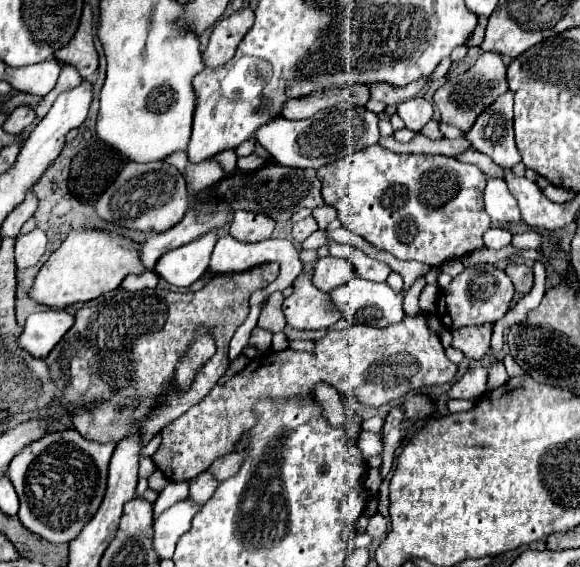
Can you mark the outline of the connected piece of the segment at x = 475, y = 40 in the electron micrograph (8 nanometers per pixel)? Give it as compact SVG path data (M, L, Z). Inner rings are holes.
M478 18L478 26L476 26L476 30L472 32L472 36L468 38L468 42L466 42L466 46L480 46L482 44L482 40L484 40L484 30L486 30L486 18Z

